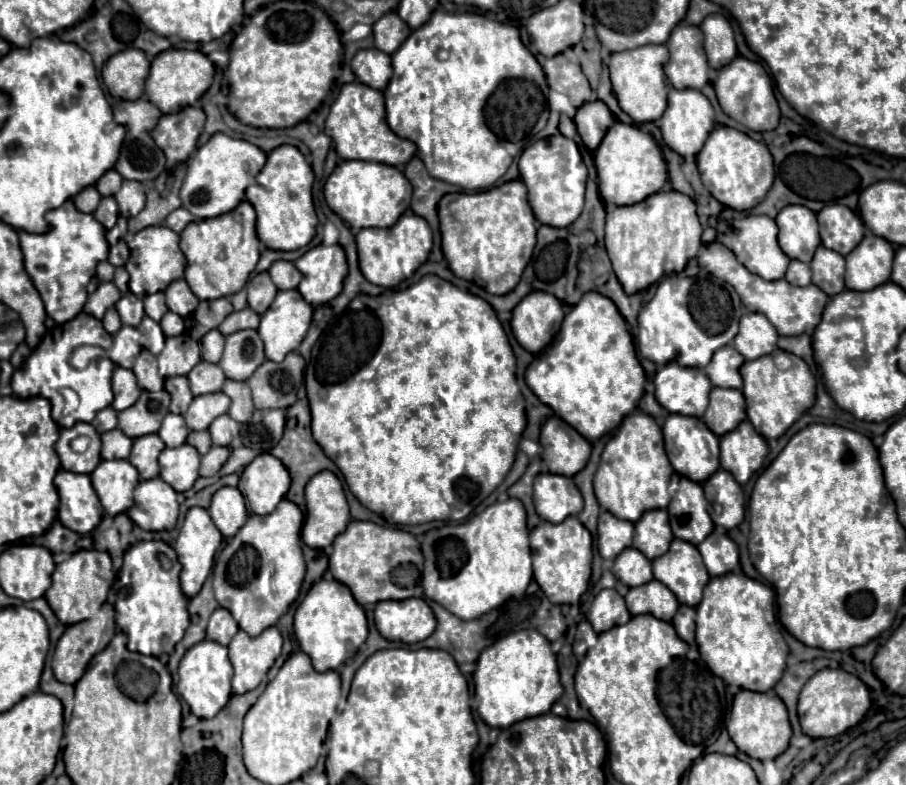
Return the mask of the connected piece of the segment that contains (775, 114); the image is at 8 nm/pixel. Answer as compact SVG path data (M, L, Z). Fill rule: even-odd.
M738 55L730 65L718 71L718 79L714 81L713 87L716 89L716 97L720 101L722 111L734 121L742 123L746 129L762 133L762 131L774 131L778 127L780 109L774 97L774 85L770 75L760 63Z

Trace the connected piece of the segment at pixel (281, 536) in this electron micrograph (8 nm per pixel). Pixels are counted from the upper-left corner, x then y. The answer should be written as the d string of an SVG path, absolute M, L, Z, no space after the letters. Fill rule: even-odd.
M282 499L274 513L266 517L250 515L246 525L224 545L212 569L214 595L220 607L228 609L238 627L250 637L278 623L288 607L298 599L306 573L300 545L304 515L288 499Z

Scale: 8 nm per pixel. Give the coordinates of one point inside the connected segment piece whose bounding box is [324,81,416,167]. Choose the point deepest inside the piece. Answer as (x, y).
(356, 123)

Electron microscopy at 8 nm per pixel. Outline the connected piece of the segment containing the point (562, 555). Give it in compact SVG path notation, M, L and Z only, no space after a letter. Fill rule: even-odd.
M568 517L566 521L554 523L540 523L536 529L530 531L530 551L534 561L534 579L546 597L555 605L576 605L580 602L582 593L588 589L591 580L592 566L592 535L590 531L578 521L578 517Z

